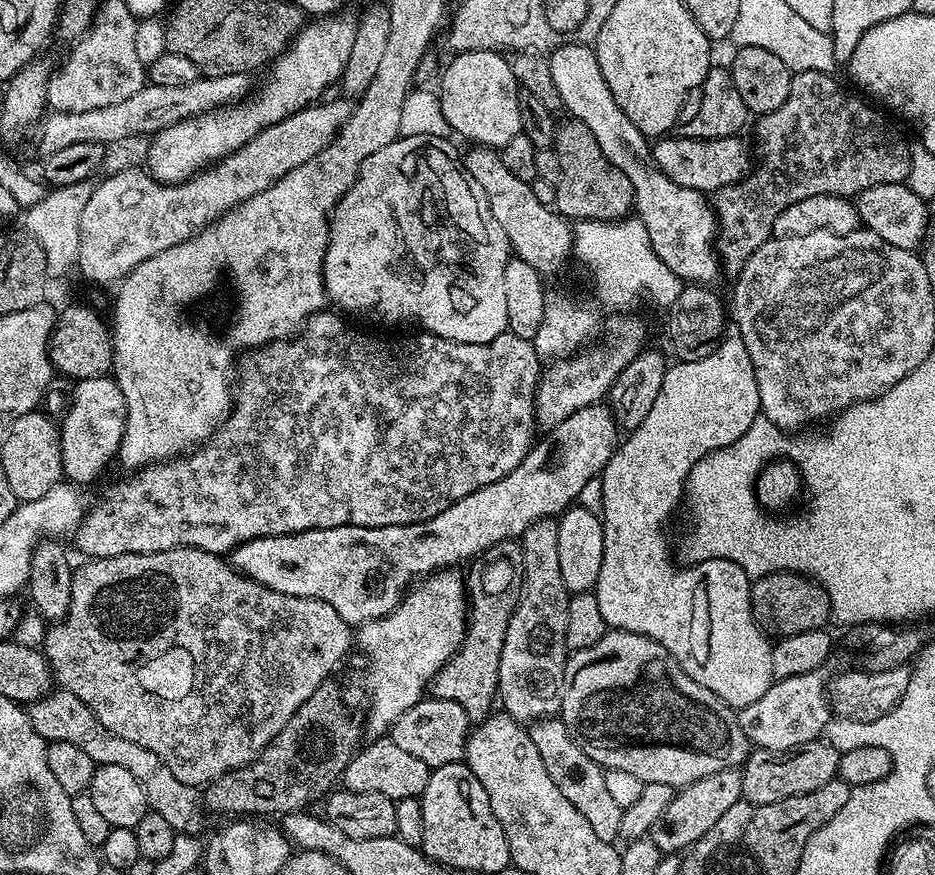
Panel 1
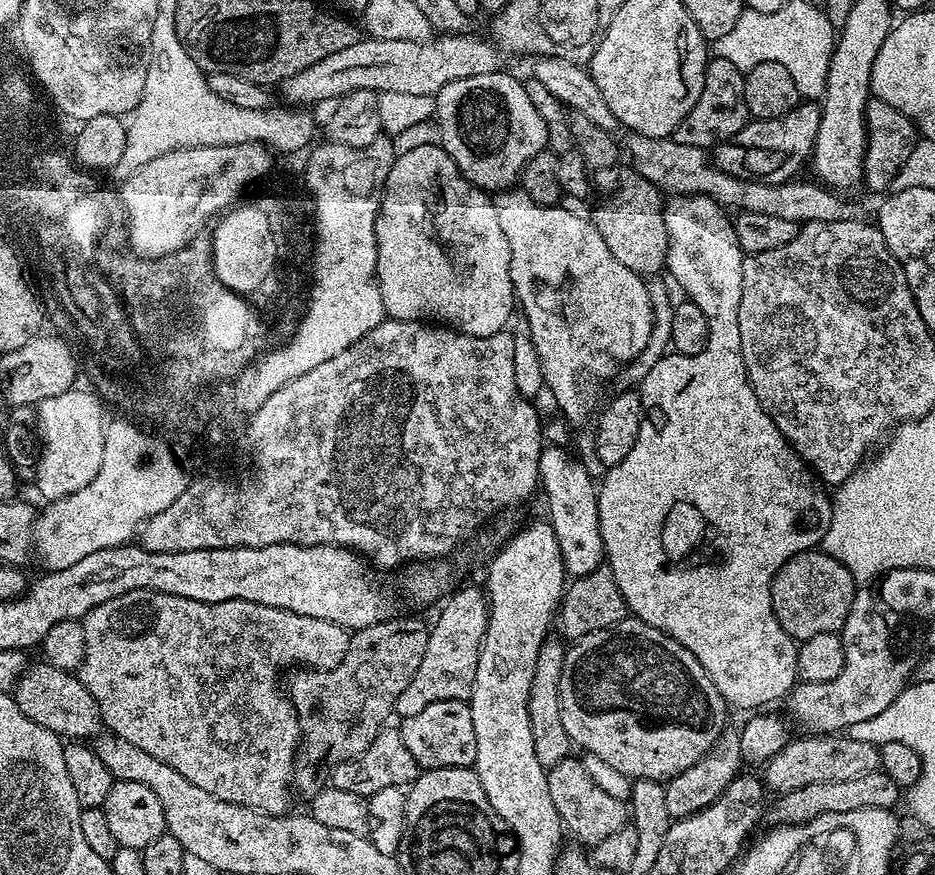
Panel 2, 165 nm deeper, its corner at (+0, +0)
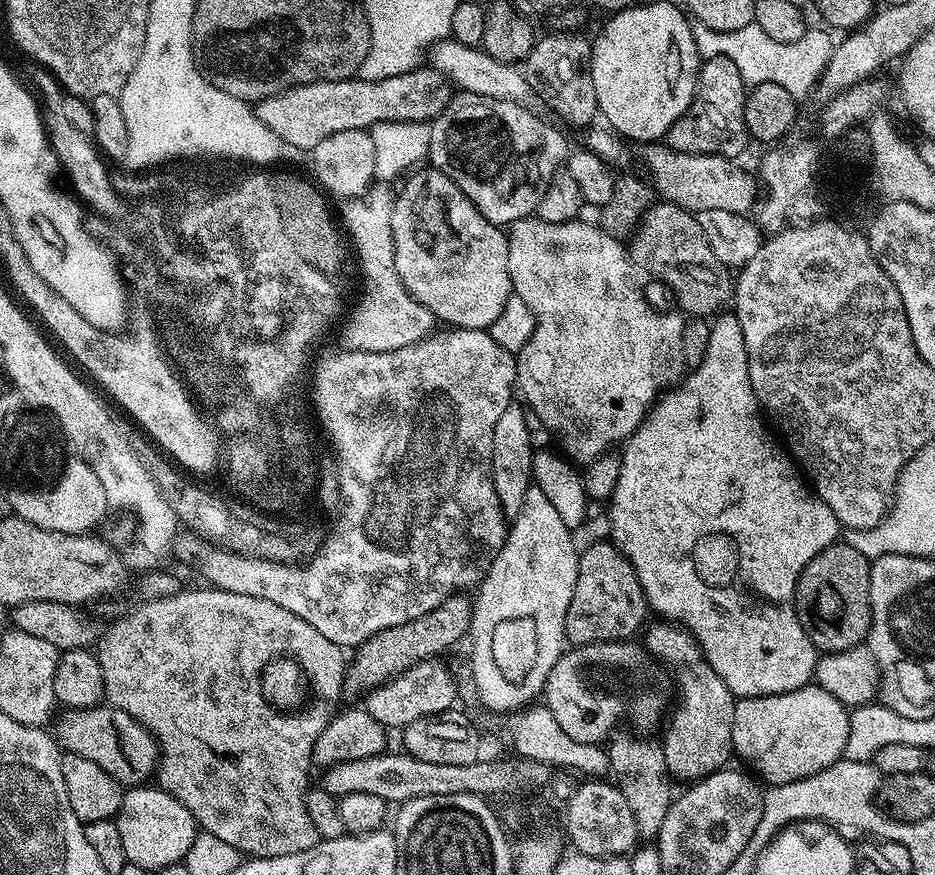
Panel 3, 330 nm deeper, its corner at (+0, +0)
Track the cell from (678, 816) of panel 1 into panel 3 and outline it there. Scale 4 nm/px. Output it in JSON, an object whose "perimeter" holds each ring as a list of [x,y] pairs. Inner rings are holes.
{"perimeter":[[[663,618],[655,622],[657,624],[647,625],[642,643],[648,649],[648,655],[667,669],[675,687],[676,684],[680,687],[680,701],[677,704],[675,701],[666,720],[668,729],[662,735],[668,775],[676,782],[695,782],[712,772],[719,772],[731,761],[728,759],[733,759],[731,730],[737,697],[732,695],[726,682],[714,674],[700,643],[687,628]]]}

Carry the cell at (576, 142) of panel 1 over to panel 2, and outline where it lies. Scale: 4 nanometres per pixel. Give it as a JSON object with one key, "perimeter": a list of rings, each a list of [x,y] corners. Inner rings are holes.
{"perimeter":[[[627,170],[620,176],[616,189],[609,194],[593,212],[590,212],[592,225],[602,234],[610,254],[630,270],[645,278],[656,278],[666,268],[668,235],[664,221],[665,197],[659,188],[642,178],[635,170]]]}

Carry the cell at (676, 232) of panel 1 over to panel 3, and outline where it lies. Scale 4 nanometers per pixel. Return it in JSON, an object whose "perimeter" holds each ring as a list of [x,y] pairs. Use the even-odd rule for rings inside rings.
{"perimeter":[[[720,314],[711,321],[711,325],[710,346],[706,349],[706,358],[702,358],[700,365],[691,369],[681,383],[653,404],[648,416],[640,424],[640,429],[628,437],[623,445],[618,486],[614,486],[614,494],[610,501],[610,540],[634,566],[638,582],[642,582],[642,590],[648,599],[649,609],[657,617],[681,625],[691,632],[692,637],[700,643],[700,649],[704,651],[714,674],[718,674],[718,678],[726,682],[733,696],[741,698],[782,695],[798,690],[815,677],[818,653],[806,630],[802,630],[802,622],[796,613],[796,583],[804,567],[818,553],[837,543],[839,536],[836,535],[842,532],[842,526],[834,518],[830,506],[826,506],[826,502],[822,502],[822,498],[802,479],[793,457],[781,447],[775,435],[772,437],[768,433],[769,425],[762,415],[760,404],[756,401],[754,386],[750,386],[746,338],[742,338],[742,326],[738,318],[734,314]]]}

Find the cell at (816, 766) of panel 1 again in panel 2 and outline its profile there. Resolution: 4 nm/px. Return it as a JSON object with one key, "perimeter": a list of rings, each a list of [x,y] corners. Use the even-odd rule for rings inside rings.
{"perimeter":[[[804,734],[801,740],[789,739],[784,748],[778,750],[763,765],[762,779],[773,793],[783,794],[790,790],[798,790],[802,786],[810,786],[818,782],[843,782],[849,778],[858,778],[858,774],[870,774],[881,771],[880,750],[870,742],[855,741],[847,734]]]}

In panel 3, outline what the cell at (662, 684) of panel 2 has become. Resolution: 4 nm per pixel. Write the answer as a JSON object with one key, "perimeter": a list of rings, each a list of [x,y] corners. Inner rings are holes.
{"perimeter":[[[631,639],[611,640],[569,647],[558,662],[554,662],[542,700],[550,714],[554,714],[554,722],[558,722],[574,742],[603,745],[613,735],[616,720],[623,716],[633,720],[640,730],[654,727],[660,719],[661,723],[670,708],[668,684],[670,688],[665,669],[648,655],[643,643]]]}

